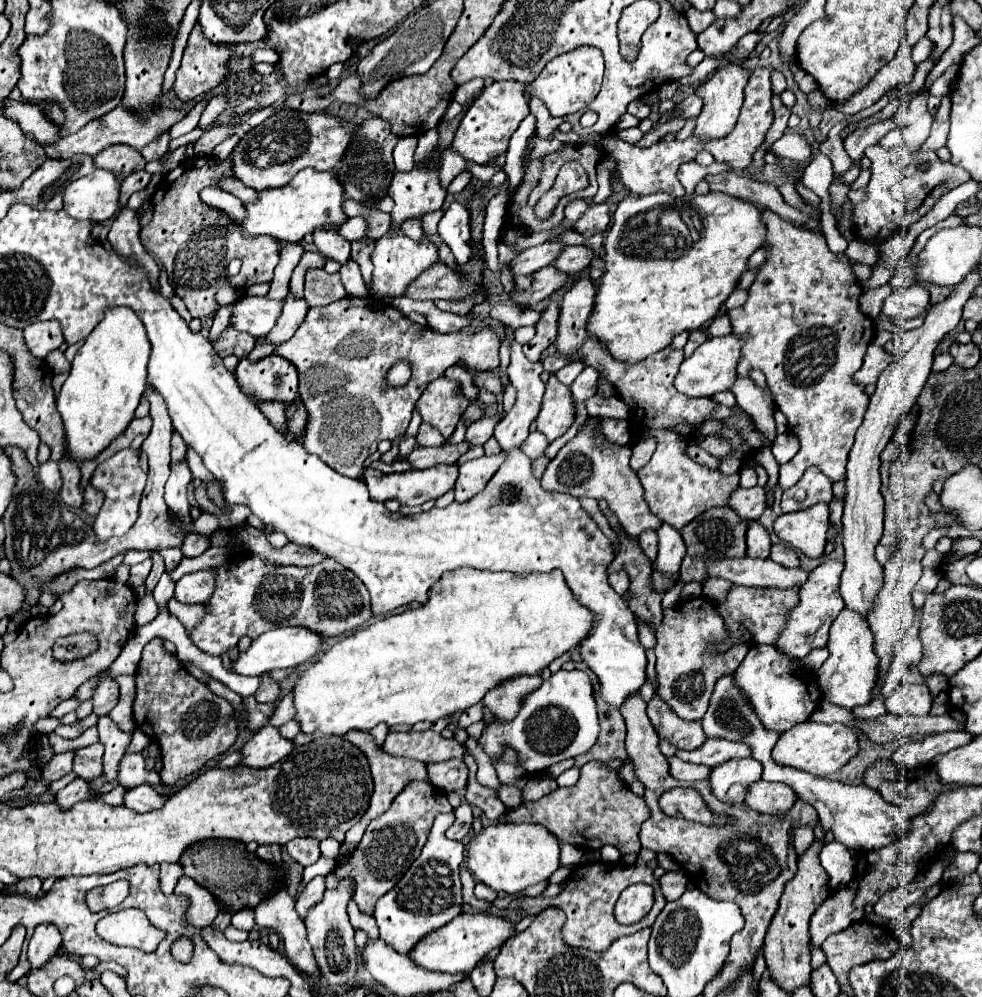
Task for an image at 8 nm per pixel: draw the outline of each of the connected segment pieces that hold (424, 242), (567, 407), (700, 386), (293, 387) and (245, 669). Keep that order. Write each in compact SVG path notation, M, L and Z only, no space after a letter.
M394 230L394 232L386 232L382 238L378 238L374 242L374 250L370 254L370 260L374 264L374 296L384 300L384 298L396 298L402 296L404 290L408 288L408 284L418 278L424 270L428 270L432 264L436 264L438 260L438 246L426 238L420 240L412 240L408 238L402 230Z
M550 374L546 382L546 394L542 402L542 412L536 420L540 422L540 432L552 442L562 436L574 422L574 400L570 388L564 386L556 374Z
M734 334L706 340L702 346L698 346L694 350L694 354L690 358L686 358L682 362L680 372L674 378L676 390L686 396L706 396L706 398L710 398L716 392L730 390L730 386L734 384L734 378L736 378L736 364L738 364L740 350L742 350L742 340L738 340L738 336L734 336Z
M276 354L258 360L258 364L248 364L248 360L242 358L236 368L236 378L240 388L254 400L284 402L294 400L298 394L296 368Z
M276 628L254 638L248 650L240 652L238 658L232 660L232 670L240 676L260 676L278 668L292 668L310 660L320 650L322 642L324 640L320 636L314 636L314 632L306 632L306 628Z

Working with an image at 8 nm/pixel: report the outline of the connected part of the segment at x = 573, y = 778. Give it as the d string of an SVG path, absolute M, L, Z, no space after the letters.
M570 768L564 774L560 774L556 778L556 782L558 782L558 786L574 786L578 782L578 778L580 778L580 770L578 768Z

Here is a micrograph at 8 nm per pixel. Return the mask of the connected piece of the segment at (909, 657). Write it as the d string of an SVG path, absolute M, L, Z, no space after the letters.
M912 626L910 632L904 632L902 642L896 648L896 656L890 666L890 676L882 688L882 694L888 696L900 682L924 682L916 664L922 658L922 644L918 640L918 626Z

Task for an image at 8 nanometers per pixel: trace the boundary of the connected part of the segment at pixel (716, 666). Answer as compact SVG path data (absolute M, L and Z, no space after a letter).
M700 596L684 600L678 606L664 610L664 618L656 632L654 648L656 674L660 682L658 694L676 712L678 718L688 722L702 720L718 678L734 672L744 660L748 652L748 646L744 644L736 644L730 652L724 654L712 654L712 646L722 640L726 640L726 630L712 600Z

